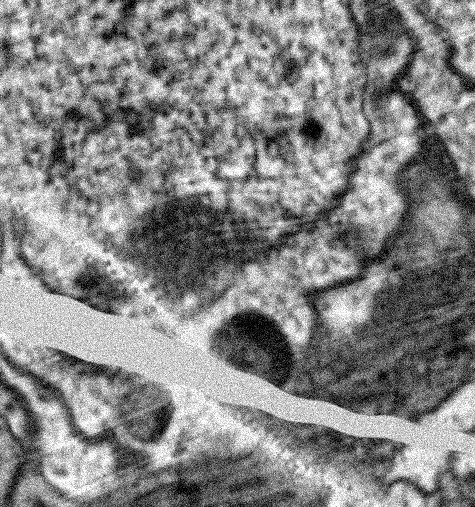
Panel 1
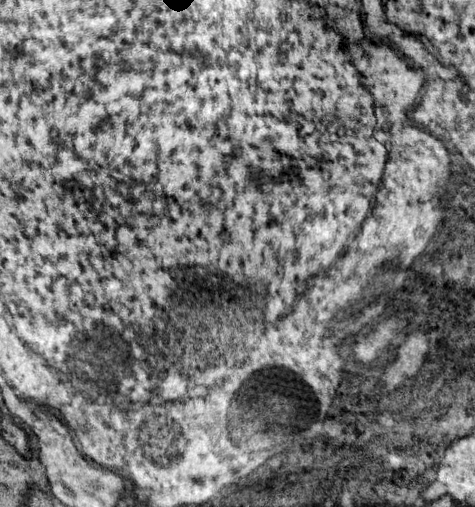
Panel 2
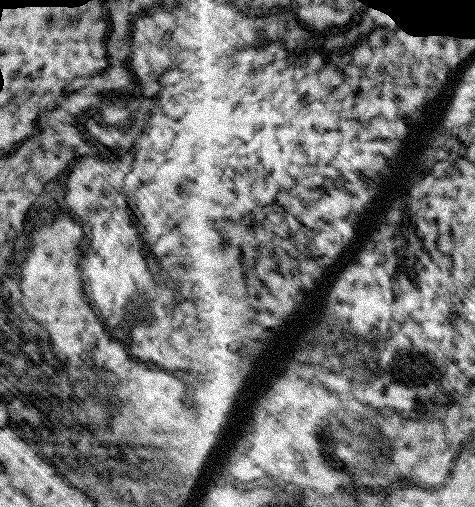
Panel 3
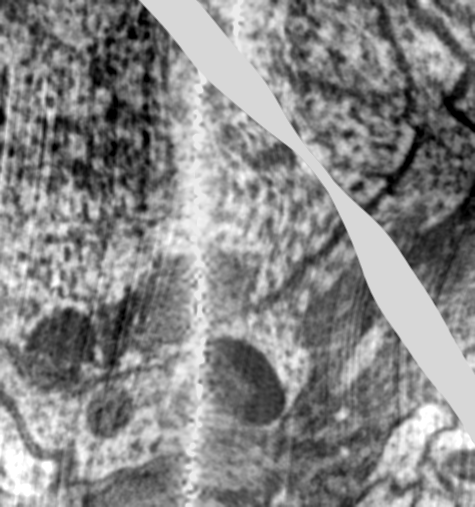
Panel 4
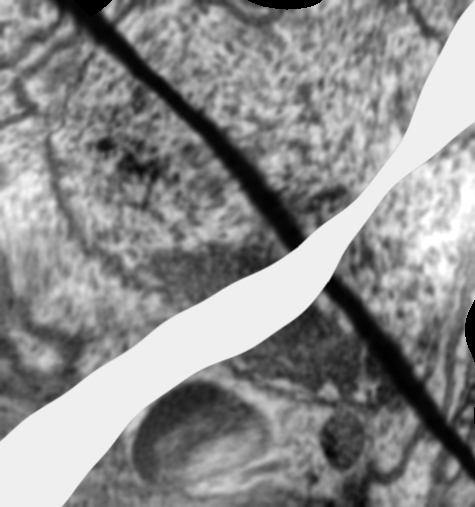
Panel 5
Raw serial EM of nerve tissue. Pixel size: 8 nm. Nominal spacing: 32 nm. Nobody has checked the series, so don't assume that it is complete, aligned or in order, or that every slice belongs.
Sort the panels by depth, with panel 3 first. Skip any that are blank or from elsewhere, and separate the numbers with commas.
3, 1, 5, 2, 4

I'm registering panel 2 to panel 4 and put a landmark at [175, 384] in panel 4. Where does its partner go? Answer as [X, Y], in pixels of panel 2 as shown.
[220, 414]

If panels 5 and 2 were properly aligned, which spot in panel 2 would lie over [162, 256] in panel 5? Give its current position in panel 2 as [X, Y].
[258, 286]

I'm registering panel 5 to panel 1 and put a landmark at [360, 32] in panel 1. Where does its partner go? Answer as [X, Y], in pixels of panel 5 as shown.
[83, 67]

